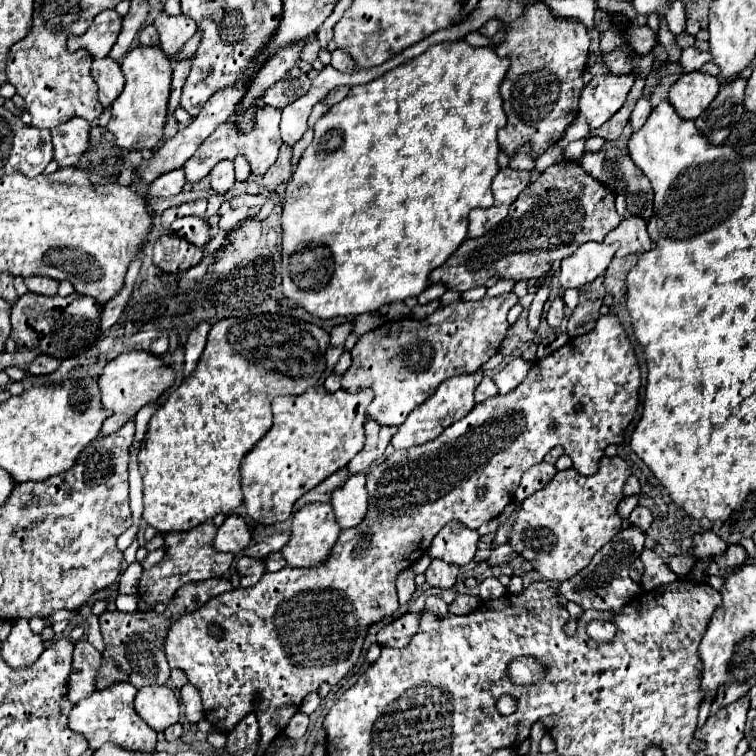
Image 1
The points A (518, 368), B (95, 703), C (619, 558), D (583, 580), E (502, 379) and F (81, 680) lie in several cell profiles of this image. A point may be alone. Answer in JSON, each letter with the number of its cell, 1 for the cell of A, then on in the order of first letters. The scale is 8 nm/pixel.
{"A":1,"B":2,"C":3,"D":3,"E":1,"F":4}

